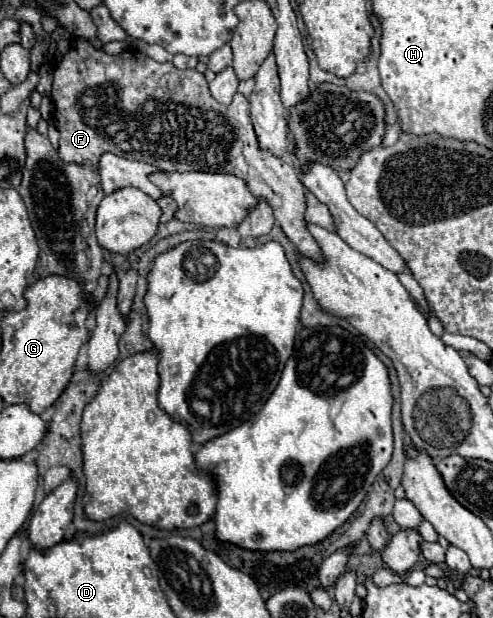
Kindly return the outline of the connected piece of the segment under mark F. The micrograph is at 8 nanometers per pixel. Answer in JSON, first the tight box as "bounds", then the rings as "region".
{"bounds":[54,39,320,261],"region":[[[74,39],[70,53],[60,61],[54,71],[54,123],[60,131],[58,155],[66,163],[98,163],[100,155],[110,151],[114,155],[150,163],[162,171],[210,171],[210,173],[230,173],[242,177],[254,197],[264,197],[272,209],[276,223],[282,227],[286,237],[298,247],[300,255],[320,261],[320,245],[306,229],[306,193],[298,171],[286,161],[274,157],[270,151],[258,147],[252,121],[250,103],[242,93],[234,95],[230,105],[218,103],[210,91],[202,73],[196,69],[176,69],[172,63],[158,63],[134,49],[122,51],[122,55],[100,53],[84,39]]]}

